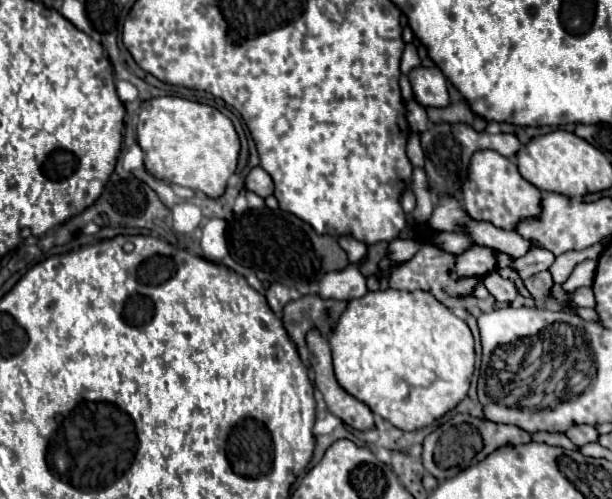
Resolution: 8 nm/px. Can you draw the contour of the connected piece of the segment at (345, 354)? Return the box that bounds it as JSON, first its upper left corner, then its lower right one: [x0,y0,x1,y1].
[329,287,475,431]

